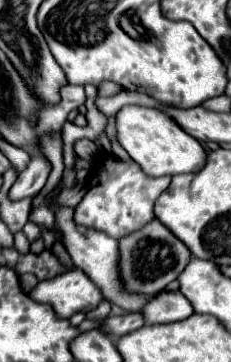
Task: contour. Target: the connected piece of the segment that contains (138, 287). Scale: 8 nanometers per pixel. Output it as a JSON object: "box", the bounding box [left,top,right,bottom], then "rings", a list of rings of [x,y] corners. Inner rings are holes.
{"box":[120,220,192,296],"rings":[[[152,220],[152,224],[146,224],[140,232],[126,236],[120,242],[120,256],[124,260],[124,278],[128,278],[128,288],[132,288],[132,292],[144,292],[152,296],[176,280],[176,276],[184,270],[184,264],[188,264],[192,258],[186,244],[178,240],[160,220]]]}

